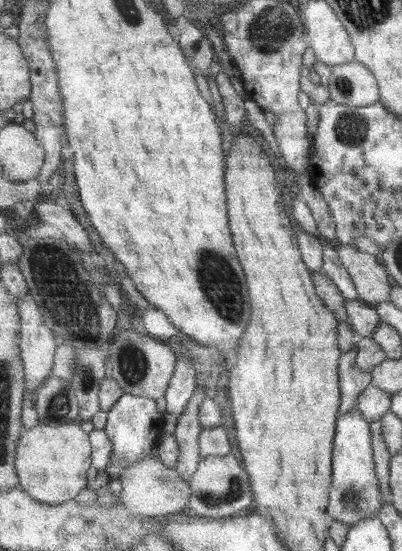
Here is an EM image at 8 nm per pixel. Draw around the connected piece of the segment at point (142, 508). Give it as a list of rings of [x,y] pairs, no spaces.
[[[152,454],[129,466],[119,481],[122,492],[118,502],[122,502],[133,517],[154,519],[174,515],[180,513],[186,506],[189,507],[192,499],[192,487],[189,482],[186,482],[176,469],[166,466],[160,458],[152,458]]]

